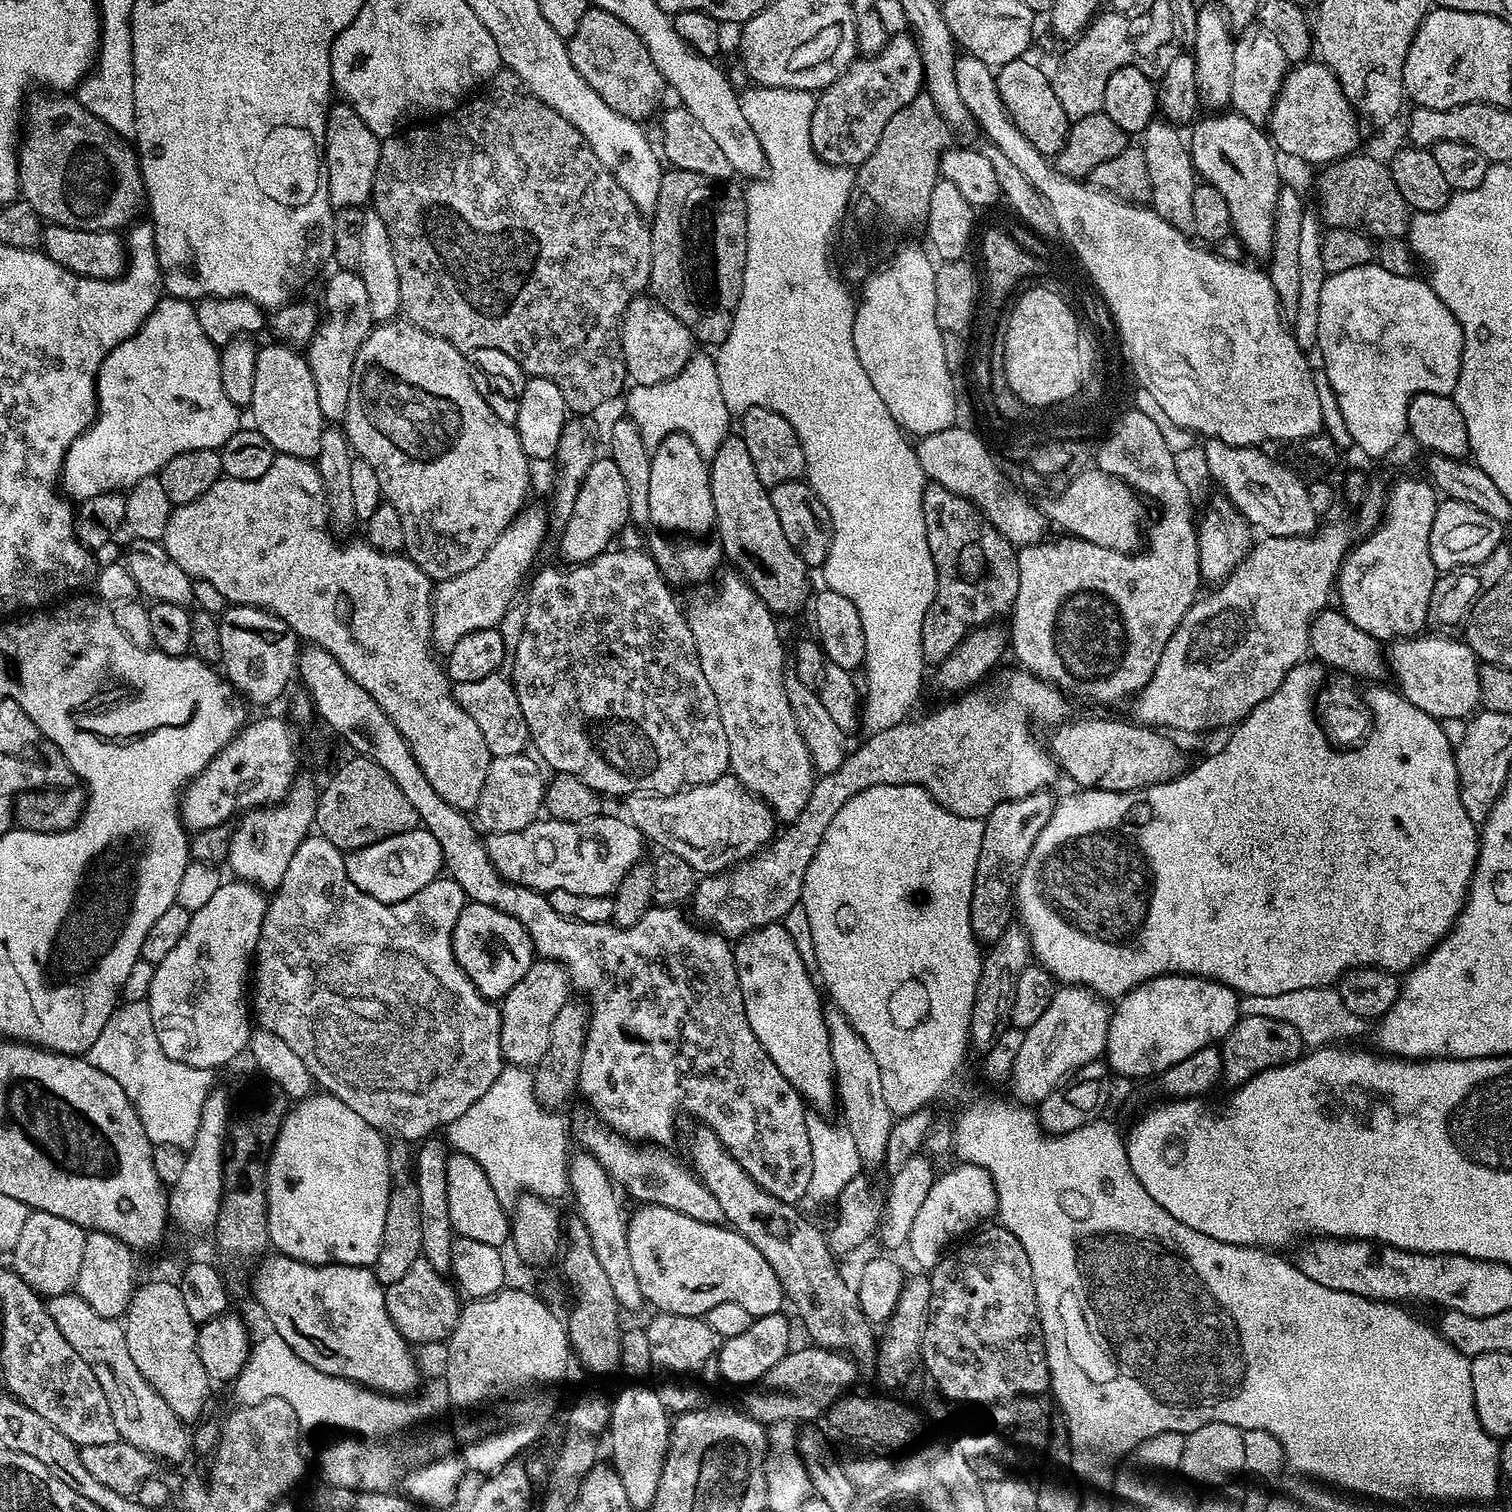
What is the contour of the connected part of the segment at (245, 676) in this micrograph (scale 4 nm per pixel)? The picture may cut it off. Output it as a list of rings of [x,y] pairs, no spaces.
[[[249,604],[226,607],[219,622],[222,634],[219,663],[228,683],[249,705],[274,703],[287,690],[296,668],[296,632],[274,613],[251,608]]]

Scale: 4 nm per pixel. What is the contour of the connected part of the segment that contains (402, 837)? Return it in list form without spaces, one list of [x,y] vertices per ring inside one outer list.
[[[417,826],[408,832],[382,838],[382,842],[374,842],[347,853],[344,861],[346,874],[350,874],[350,882],[354,882],[358,890],[370,894],[370,898],[378,898],[378,902],[393,904],[410,898],[410,894],[418,894],[422,886],[430,886],[430,882],[437,880],[442,872],[444,855],[434,834]]]

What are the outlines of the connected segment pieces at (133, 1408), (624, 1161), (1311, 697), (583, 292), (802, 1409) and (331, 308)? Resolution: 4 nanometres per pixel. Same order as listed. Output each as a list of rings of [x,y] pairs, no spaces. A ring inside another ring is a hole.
[[[75,1291],[47,1297],[46,1303],[50,1318],[54,1318],[54,1324],[62,1330],[66,1342],[70,1342],[82,1357],[82,1362],[94,1370],[94,1378],[98,1378],[98,1386],[102,1386],[106,1402],[110,1402],[110,1418],[114,1418],[117,1437],[130,1446],[138,1446],[138,1450],[160,1462],[169,1460],[176,1464],[186,1459],[188,1452],[193,1451],[193,1433],[189,1425],[179,1420],[170,1406],[166,1406],[162,1394],[142,1378],[138,1366],[134,1366],[134,1358],[130,1358],[130,1349],[126,1347],[123,1323],[119,1319],[102,1318],[102,1314],[97,1314]]]
[[[587,1111],[580,1112],[570,1120],[570,1132],[580,1143],[579,1147],[588,1152],[601,1164],[617,1189],[629,1192],[640,1204],[657,1204],[670,1210],[678,1210],[678,1214],[686,1214],[686,1218],[698,1218],[698,1222],[707,1224],[724,1224],[722,1206],[714,1194],[706,1187],[703,1180],[692,1171],[687,1163],[675,1160],[668,1153],[669,1149],[647,1142],[633,1142],[612,1128],[606,1128],[599,1118]]]
[[[1301,662],[1295,664],[1286,674],[1282,686],[1270,694],[1245,720],[1231,729],[1232,737],[1224,744],[1221,752],[1216,752],[1213,756],[1205,758],[1201,764],[1196,764],[1187,769],[1175,780],[1168,780],[1165,784],[1151,784],[1149,788],[1140,788],[1136,792],[1111,792],[1101,788],[1086,788],[1076,790],[1073,796],[1068,796],[1064,801],[1057,803],[1052,809],[1050,822],[1042,828],[1042,834],[1034,842],[1026,862],[1022,866],[1020,876],[1016,879],[1016,894],[1014,897],[1014,912],[1022,925],[1024,932],[1032,944],[1032,955],[1035,963],[1041,964],[1054,979],[1064,986],[1079,986],[1088,988],[1101,998],[1116,996],[1123,998],[1128,992],[1132,992],[1148,980],[1153,980],[1156,976],[1203,976],[1206,980],[1216,980],[1224,984],[1241,997],[1248,995],[1278,995],[1289,993],[1292,990],[1301,990],[1306,987],[1326,987],[1335,985],[1340,977],[1349,970],[1357,968],[1382,968],[1389,974],[1404,974],[1416,967],[1433,948],[1439,944],[1440,939],[1451,930],[1452,924],[1460,916],[1460,911],[1464,908],[1464,901],[1468,898],[1468,887],[1472,885],[1472,872],[1476,868],[1476,859],[1480,856],[1480,834],[1478,825],[1472,821],[1470,814],[1466,814],[1462,806],[1462,798],[1458,790],[1458,770],[1456,769],[1456,754],[1453,741],[1448,741],[1448,736],[1444,733],[1445,725],[1436,720],[1426,710],[1418,710],[1414,702],[1410,702],[1406,697],[1401,696],[1395,687],[1380,688],[1384,686],[1370,687],[1370,698],[1372,708],[1376,708],[1376,722],[1373,728],[1372,739],[1367,747],[1360,752],[1352,752],[1352,756],[1332,756],[1328,752],[1328,744],[1324,744],[1324,736],[1316,732],[1316,724],[1312,724],[1312,716],[1316,710],[1316,700],[1321,691],[1320,683],[1324,680],[1325,669],[1319,663]]]
[[[501,67],[487,81],[480,94],[477,100],[469,99],[468,105],[465,103],[441,115],[437,124],[428,124],[425,128],[412,126],[397,135],[383,137],[370,204],[378,218],[386,222],[390,246],[394,246],[394,266],[398,266],[400,312],[408,323],[450,342],[459,352],[467,354],[489,348],[502,350],[502,354],[510,354],[510,358],[514,358],[514,362],[518,362],[518,366],[522,366],[529,377],[537,376],[554,382],[554,386],[562,390],[569,413],[595,413],[595,408],[610,403],[626,388],[620,324],[632,300],[648,288],[652,265],[652,230],[649,221],[636,209],[634,202],[630,202],[630,194],[626,194],[626,190],[618,186],[618,178],[614,178],[614,174],[610,174],[610,170],[606,170],[606,166],[598,162],[598,154],[590,150],[586,138],[582,138],[582,134],[578,134],[578,130],[570,126],[570,122],[566,122],[562,114],[550,110],[546,102],[529,92],[522,78],[513,74],[511,68]]]
[[[807,1346],[790,1350],[765,1374],[762,1381],[764,1388],[748,1390],[744,1396],[743,1411],[753,1416],[760,1424],[769,1426],[783,1420],[795,1422],[816,1422],[823,1417],[828,1409],[849,1391],[848,1388],[856,1380],[858,1365],[851,1356],[837,1352],[831,1348]]]
[[[336,270],[332,277],[328,280],[328,285],[324,288],[324,308],[322,304],[322,312],[320,323],[316,326],[316,332],[312,335],[311,340],[306,346],[306,355],[308,357],[308,365],[310,366],[310,374],[314,374],[314,390],[318,390],[318,410],[322,410],[325,421],[340,422],[343,421],[346,414],[346,406],[350,406],[350,378],[354,374],[354,358],[358,354],[358,350],[362,346],[362,342],[366,342],[366,338],[371,334],[374,327],[374,321],[370,314],[370,294],[366,294],[366,286],[362,283],[359,271],[356,270]]]

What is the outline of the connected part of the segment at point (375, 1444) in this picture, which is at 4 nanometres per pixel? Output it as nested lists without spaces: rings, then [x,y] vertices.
[[[269,1331],[268,1336],[264,1336],[260,1341],[251,1345],[248,1353],[248,1361],[246,1366],[242,1366],[242,1370],[236,1375],[234,1383],[231,1385],[232,1392],[237,1396],[241,1405],[257,1404],[266,1398],[282,1398],[286,1402],[290,1402],[291,1409],[298,1418],[301,1429],[308,1435],[314,1434],[320,1440],[320,1448],[318,1450],[318,1460],[322,1466],[322,1472],[329,1485],[342,1488],[366,1489],[368,1492],[387,1492],[400,1489],[406,1493],[413,1501],[421,1500],[424,1504],[433,1504],[436,1508],[448,1508],[456,1500],[456,1491],[460,1488],[460,1479],[466,1476],[463,1459],[458,1451],[457,1445],[454,1443],[454,1436],[444,1429],[444,1415],[450,1412],[448,1403],[448,1385],[443,1379],[436,1378],[428,1385],[425,1383],[411,1398],[393,1398],[387,1394],[373,1392],[372,1389],[364,1387],[363,1384],[355,1384],[353,1380],[343,1380],[337,1376],[330,1374],[322,1374],[322,1370],[314,1370],[314,1366],[310,1366],[310,1362],[302,1362],[302,1358],[298,1358],[298,1354],[294,1354],[294,1350],[290,1350],[290,1346],[286,1346],[286,1342],[282,1342],[282,1338],[278,1333]]]

